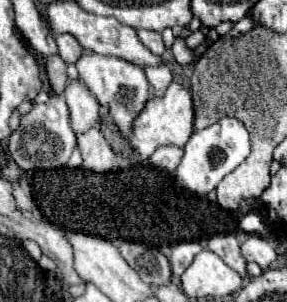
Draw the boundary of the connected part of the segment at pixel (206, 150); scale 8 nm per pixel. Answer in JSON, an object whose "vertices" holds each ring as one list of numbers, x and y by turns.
{"vertices":[[223,117,217,123,213,123,211,127,197,131,189,137,187,145,183,147,183,159,173,175,175,187,179,187,191,195,205,197,219,185,219,181,229,171,233,171,239,163,243,163,247,159,247,155,249,155,249,133,247,133,245,125,233,117]]}

